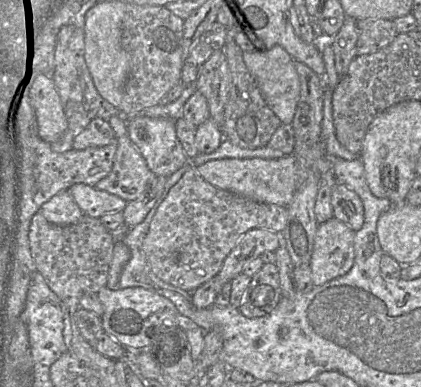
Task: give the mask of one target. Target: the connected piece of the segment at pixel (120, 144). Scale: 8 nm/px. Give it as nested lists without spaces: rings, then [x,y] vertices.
[[[123,115],[111,116],[109,124],[115,133],[117,150],[111,172],[94,188],[116,195],[126,202],[140,199],[144,197],[147,184],[156,175],[149,169],[145,159],[131,142],[126,118]]]

